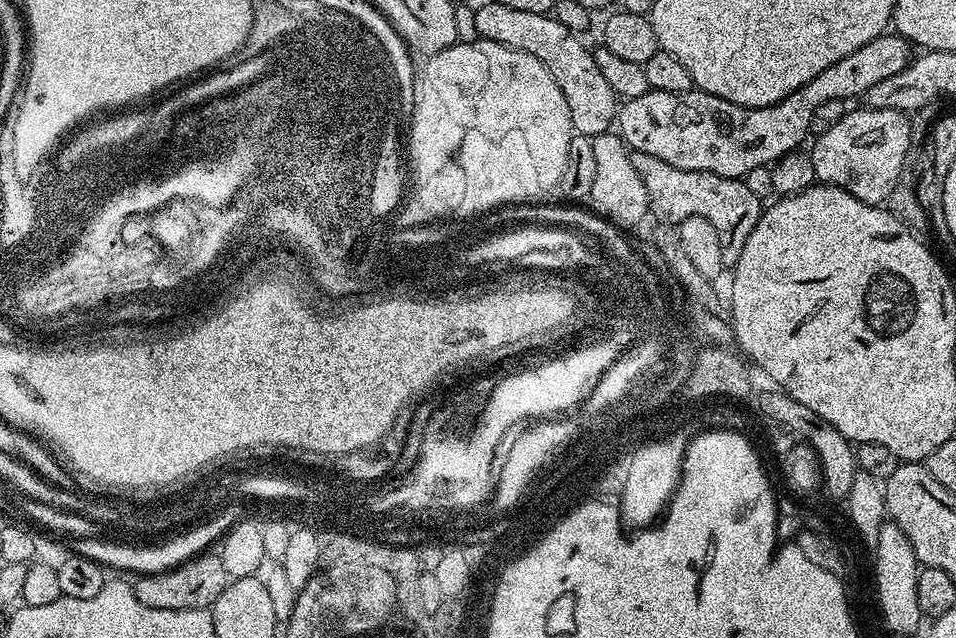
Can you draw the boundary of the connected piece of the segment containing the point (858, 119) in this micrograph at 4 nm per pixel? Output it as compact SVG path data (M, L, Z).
M867 106L849 110L842 119L834 122L830 130L815 137L816 145L810 148L814 174L822 184L833 184L867 204L883 205L894 186L900 181L903 166L913 151L911 122L898 110L878 110Z

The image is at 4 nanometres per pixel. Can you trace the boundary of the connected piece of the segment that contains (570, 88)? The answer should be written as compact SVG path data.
M492 2L476 8L474 22L478 26L481 40L522 50L538 58L538 62L550 70L550 78L558 82L558 90L562 90L562 98L566 98L575 135L591 138L613 127L618 116L618 97L614 90L610 90L610 82L606 82L602 70L598 70L593 51L590 48L588 50L577 33L566 30L566 26L562 26L562 22L558 22L555 16L529 14L526 10L513 10L510 6Z

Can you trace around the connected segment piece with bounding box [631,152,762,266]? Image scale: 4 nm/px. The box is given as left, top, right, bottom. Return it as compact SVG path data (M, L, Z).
M631 153L634 170L638 170L646 186L648 207L659 223L679 226L686 218L706 218L710 226L718 230L722 242L722 258L725 265L735 266L742 254L744 237L750 235L762 211L762 202L744 185L743 179L722 178L718 174L698 170L678 170L654 154Z

